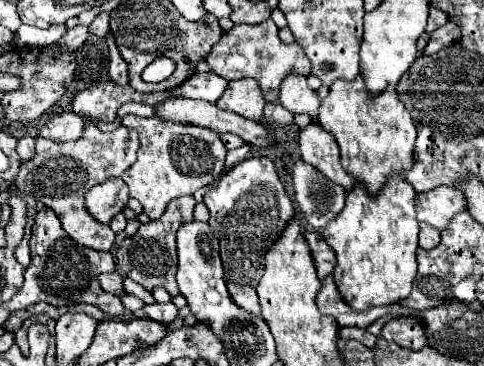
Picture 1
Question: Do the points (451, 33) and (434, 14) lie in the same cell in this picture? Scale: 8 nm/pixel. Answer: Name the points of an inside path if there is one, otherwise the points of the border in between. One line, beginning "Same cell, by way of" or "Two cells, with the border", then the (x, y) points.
Two cells, with the border (430, 34), (433, 33), (433, 31), (439, 29), (439, 27), (445, 25), (445, 23), (448, 23), (448, 21)

